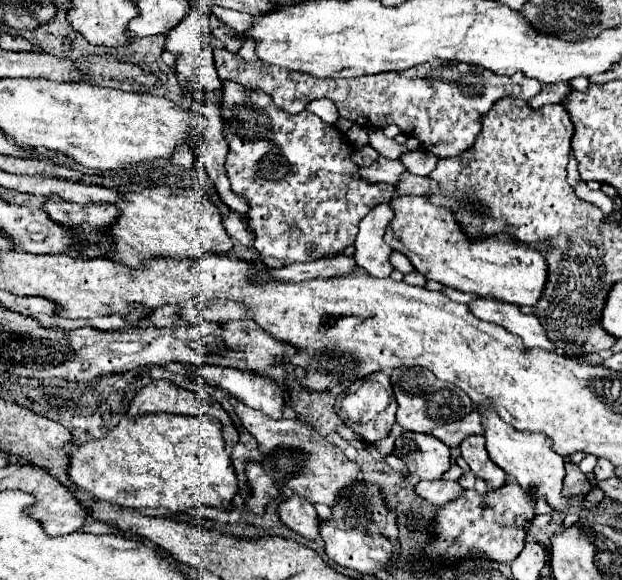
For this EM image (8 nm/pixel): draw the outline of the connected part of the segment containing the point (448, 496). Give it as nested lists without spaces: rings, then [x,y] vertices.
[[[439,479],[439,481],[419,481],[415,485],[415,491],[427,499],[429,503],[437,505],[437,507],[443,507],[445,503],[457,499],[463,495],[463,487],[457,483],[457,481],[445,481],[445,479]]]

